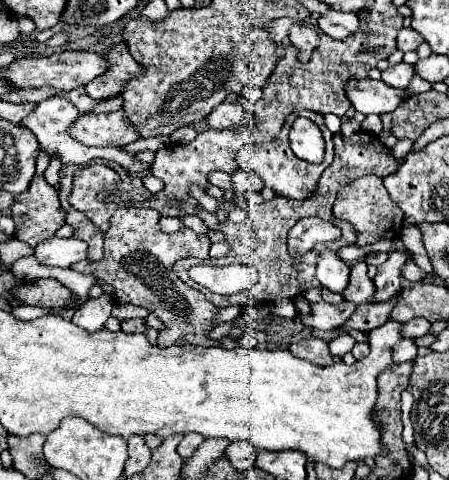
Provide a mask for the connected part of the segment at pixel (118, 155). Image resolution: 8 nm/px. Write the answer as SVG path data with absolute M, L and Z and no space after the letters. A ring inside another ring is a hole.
M53 96L53 98L49 98L49 100L43 100L41 104L37 104L37 110L33 110L33 114L27 114L21 124L27 126L27 128L37 136L37 140L39 140L41 148L47 152L47 156L49 156L49 158L59 156L61 164L83 166L83 164L91 162L93 158L105 158L105 160L113 160L113 162L125 166L125 170L129 170L129 172L143 172L143 170L149 168L147 164L137 162L133 154L121 152L121 148L117 148L117 150L115 150L115 148L89 148L89 146L77 142L77 140L67 132L69 126L73 126L73 122L77 122L77 118L79 118L79 110L77 110L71 102L67 102L67 100L61 98L61 96Z

